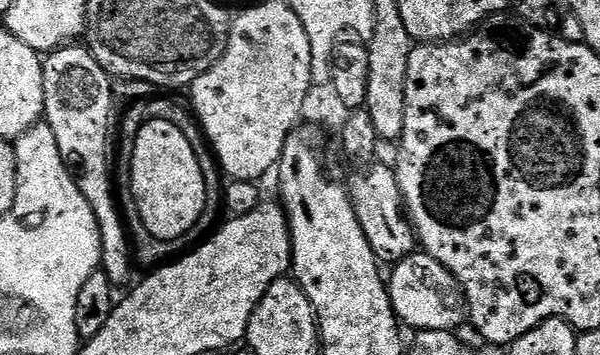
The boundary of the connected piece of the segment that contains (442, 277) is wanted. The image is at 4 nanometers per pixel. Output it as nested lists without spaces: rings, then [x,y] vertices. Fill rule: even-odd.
[[[414,253],[392,264],[387,275],[389,300],[393,312],[406,328],[413,327],[414,332],[423,330],[447,330],[456,332],[457,326],[467,319],[465,293],[459,281],[435,257],[424,253]],[[406,323],[406,324],[405,324]]]

